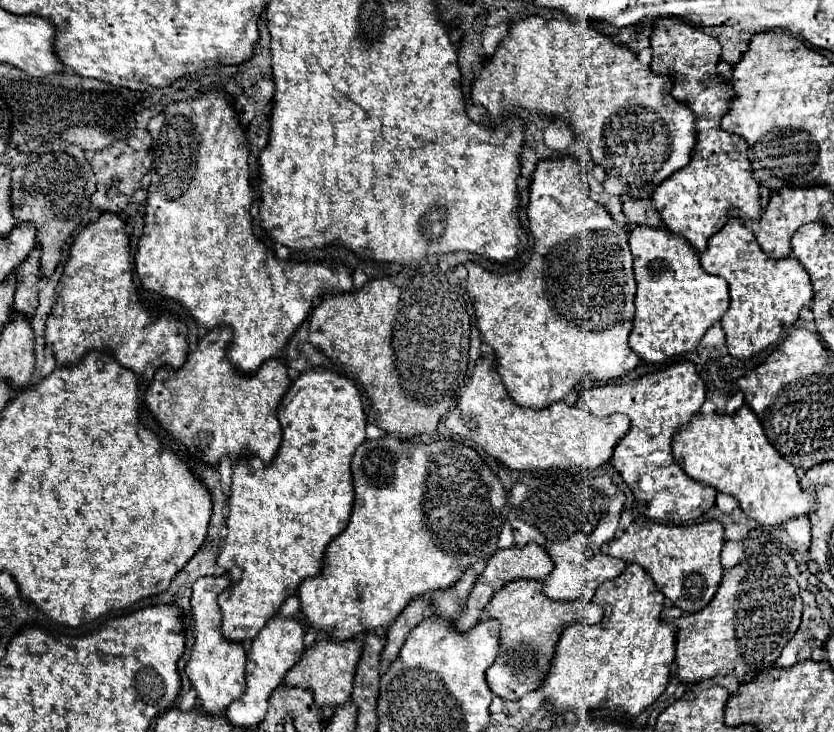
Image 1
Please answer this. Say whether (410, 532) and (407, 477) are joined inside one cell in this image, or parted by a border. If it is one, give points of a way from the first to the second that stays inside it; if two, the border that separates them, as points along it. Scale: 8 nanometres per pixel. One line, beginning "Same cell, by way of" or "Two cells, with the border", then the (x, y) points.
Same cell, by way of (408, 532), (402, 517)

